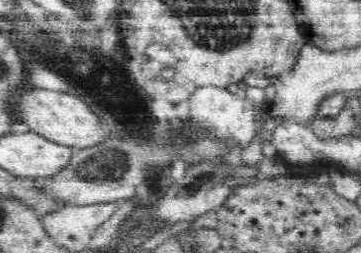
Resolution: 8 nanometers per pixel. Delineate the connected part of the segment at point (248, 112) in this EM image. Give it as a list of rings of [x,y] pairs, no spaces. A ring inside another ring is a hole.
[[[207,86],[196,90],[189,101],[191,123],[207,127],[212,135],[228,138],[240,146],[250,145],[257,136],[262,134],[264,123],[268,118],[268,98],[265,89],[247,87],[244,93],[233,94],[226,88]],[[260,111],[263,121],[257,121],[256,112]]]

